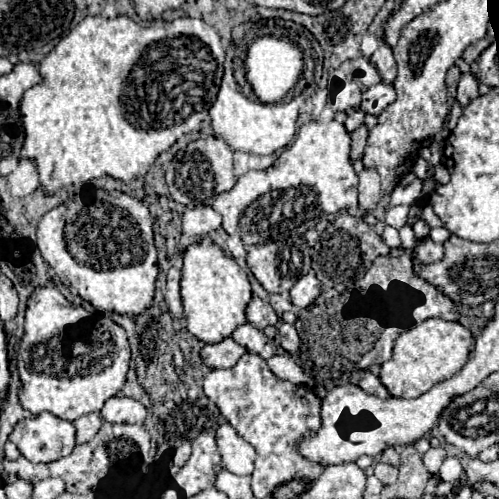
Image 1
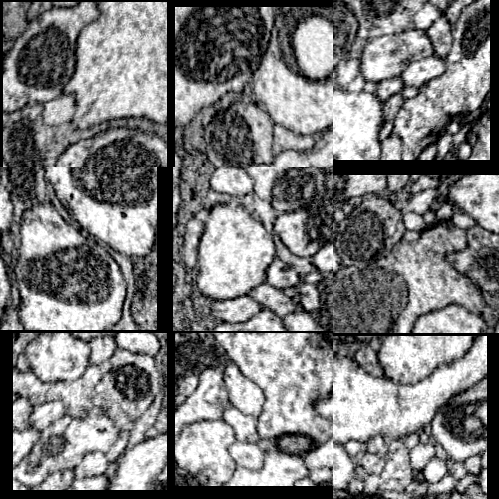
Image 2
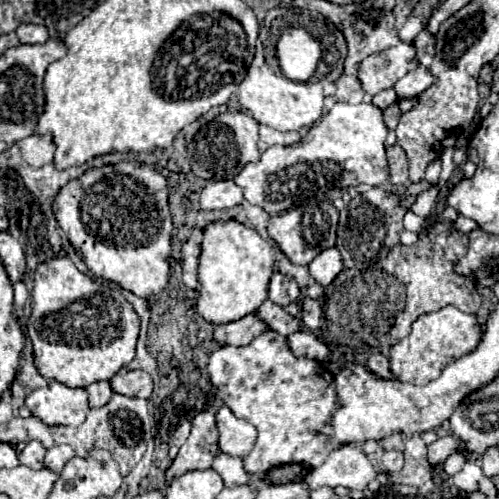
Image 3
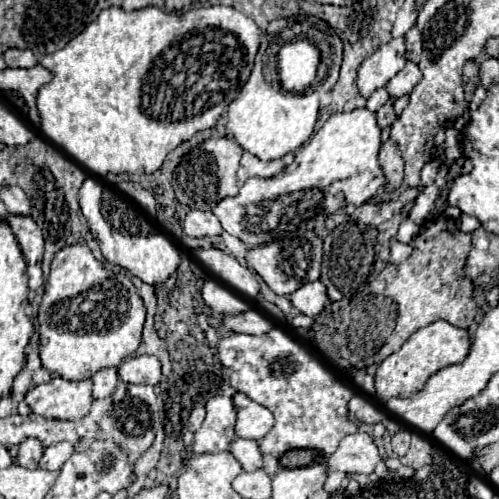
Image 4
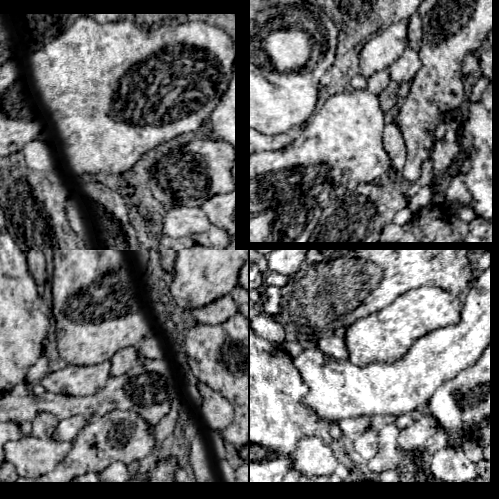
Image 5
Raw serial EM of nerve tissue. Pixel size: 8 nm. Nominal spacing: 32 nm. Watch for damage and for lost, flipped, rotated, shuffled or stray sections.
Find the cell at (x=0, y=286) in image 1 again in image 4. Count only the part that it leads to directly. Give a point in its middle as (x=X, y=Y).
(x=30, y=239)

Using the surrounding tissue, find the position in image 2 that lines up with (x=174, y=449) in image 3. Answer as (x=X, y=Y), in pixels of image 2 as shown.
(x=182, y=398)

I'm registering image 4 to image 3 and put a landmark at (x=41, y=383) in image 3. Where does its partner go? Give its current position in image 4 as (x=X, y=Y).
(x=43, y=376)

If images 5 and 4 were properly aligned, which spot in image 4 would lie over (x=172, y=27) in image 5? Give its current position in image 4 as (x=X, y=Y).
(x=204, y=11)

